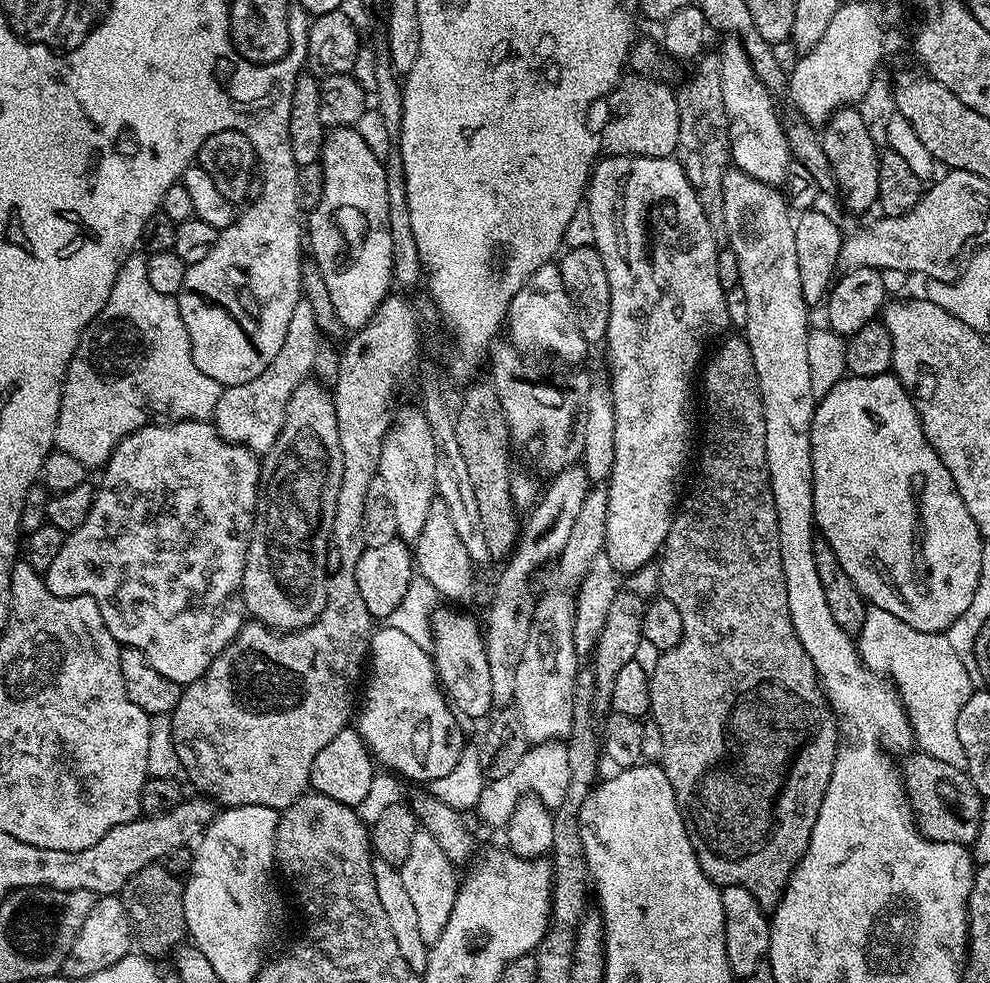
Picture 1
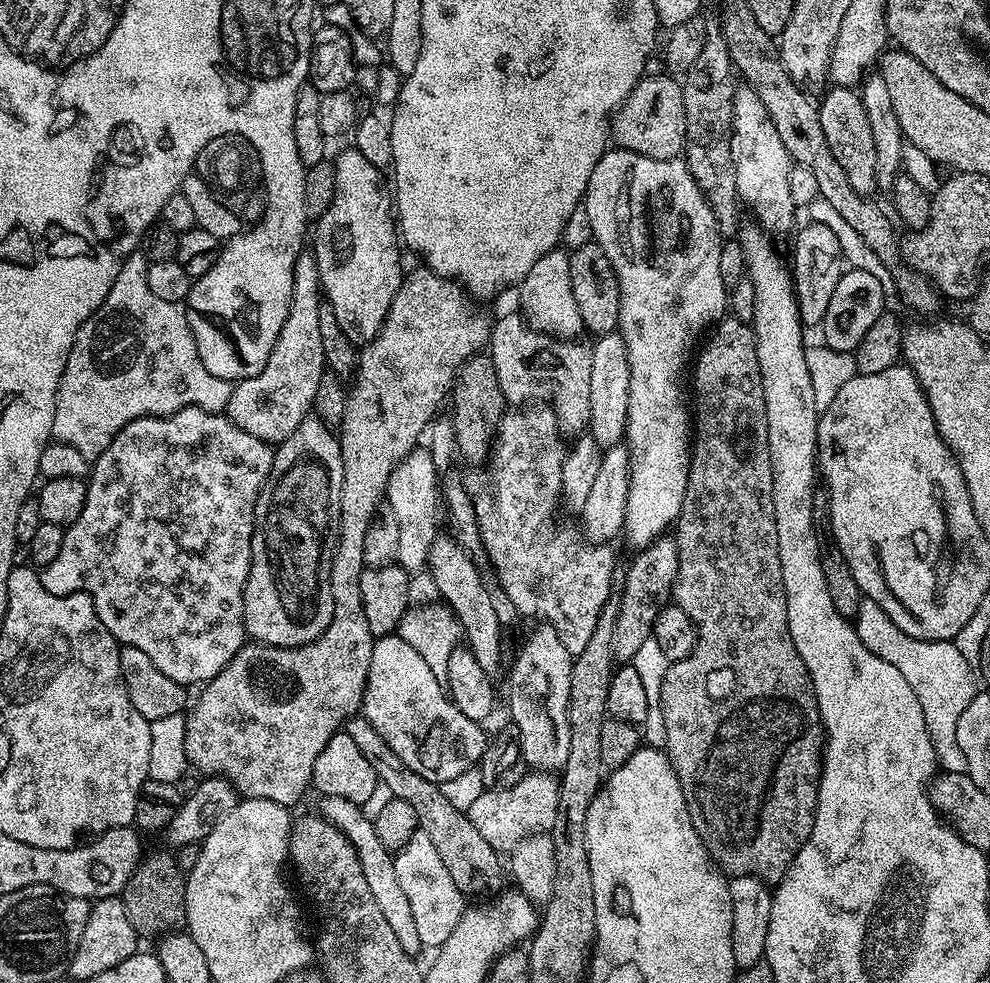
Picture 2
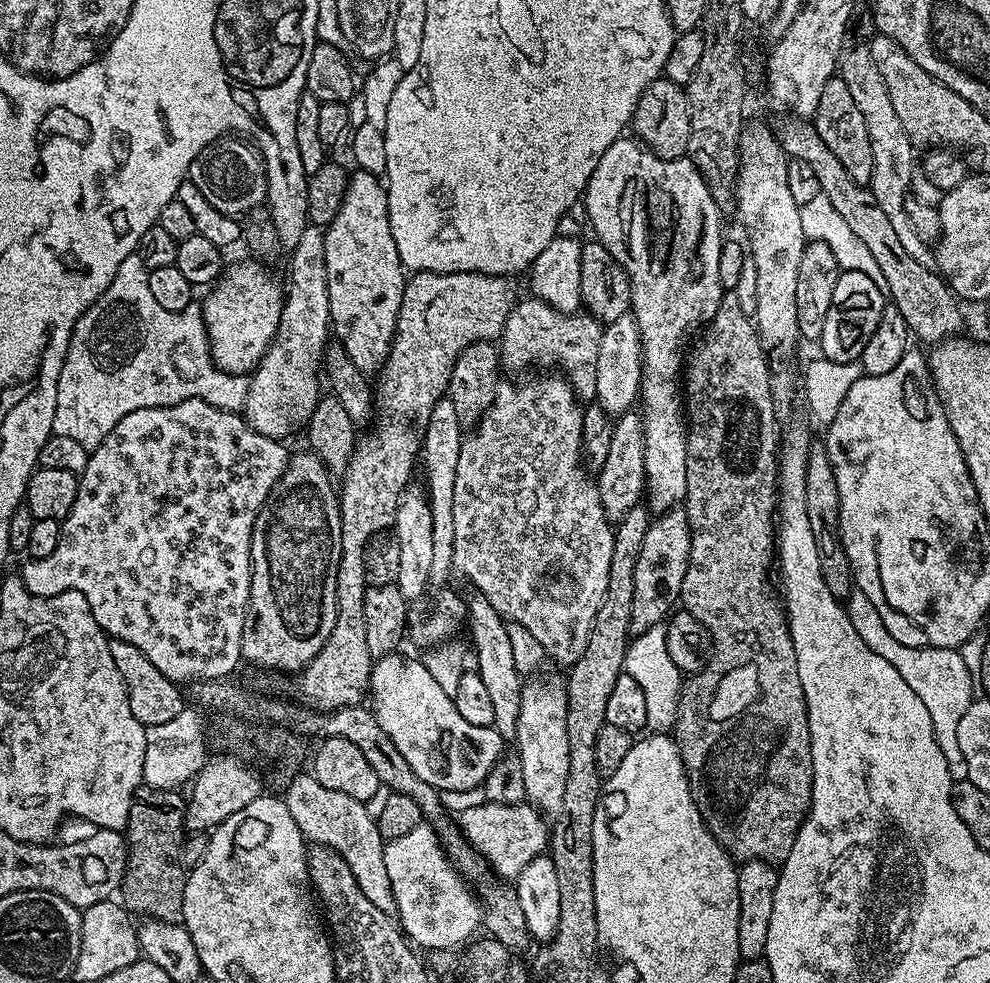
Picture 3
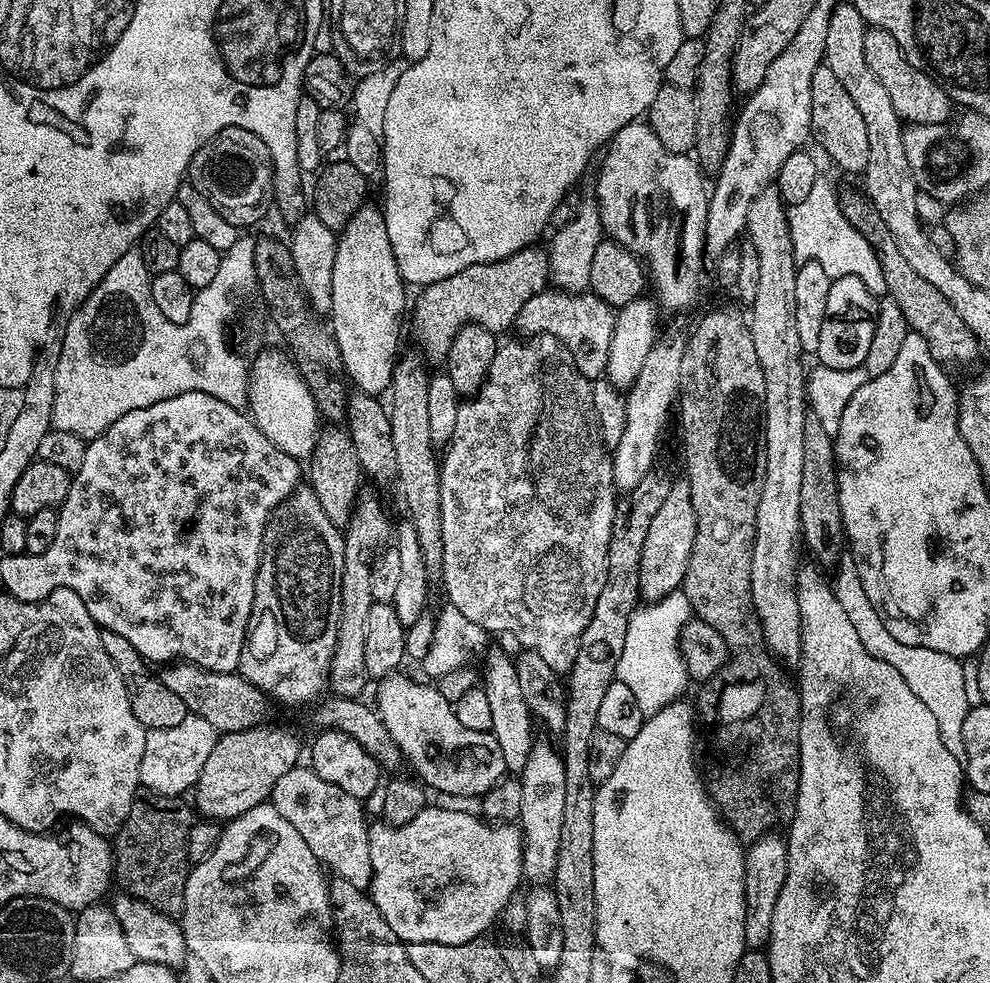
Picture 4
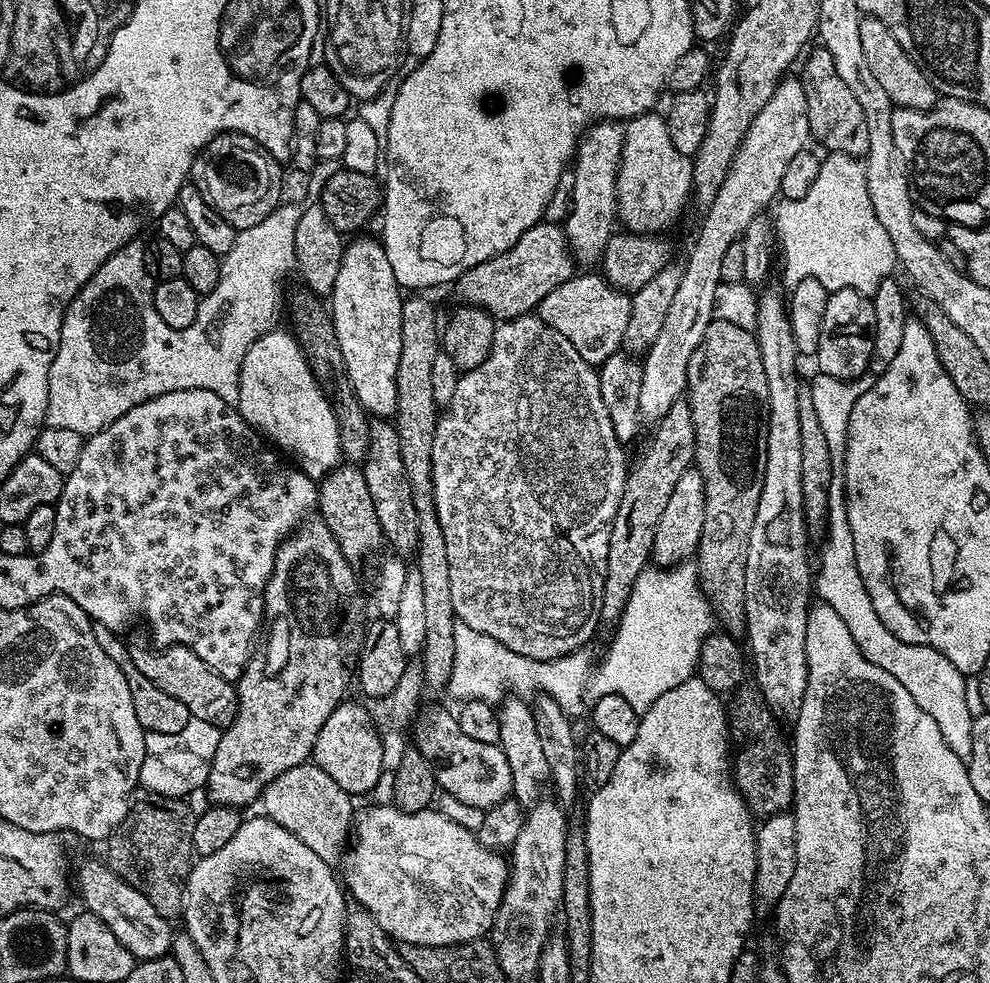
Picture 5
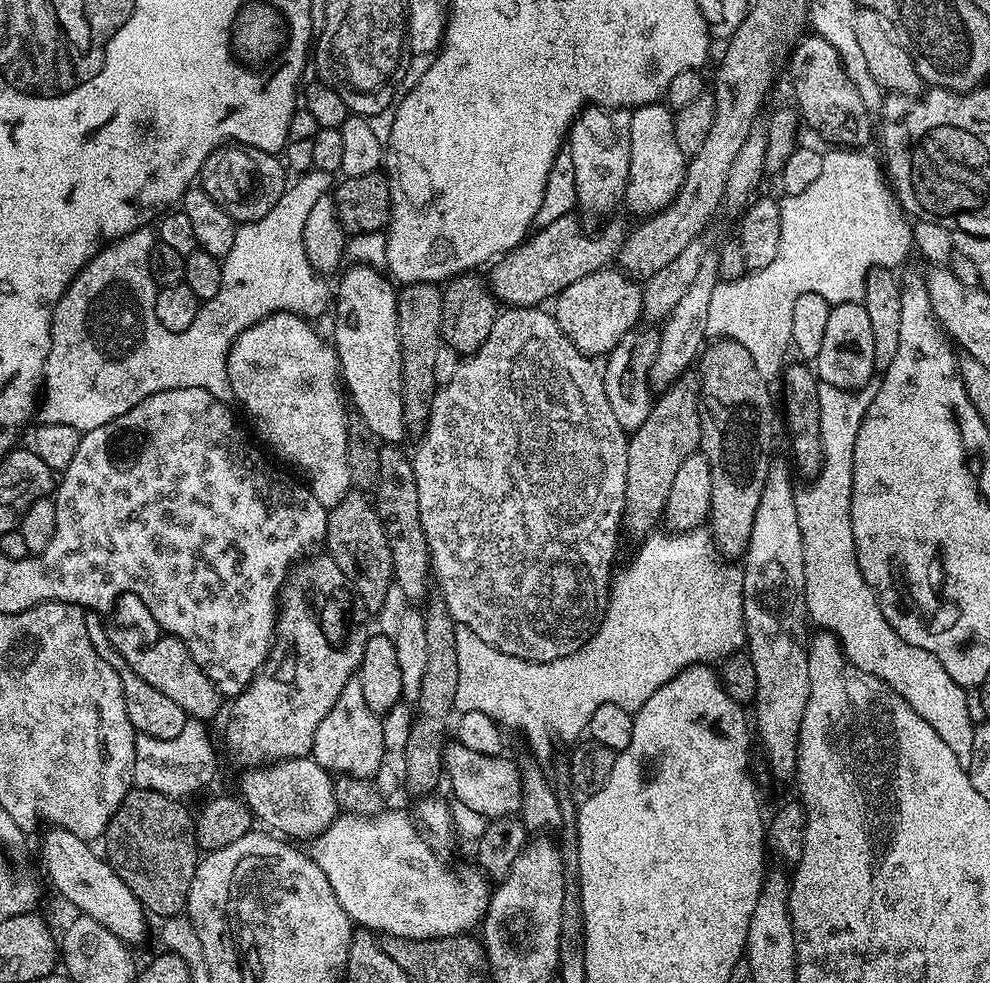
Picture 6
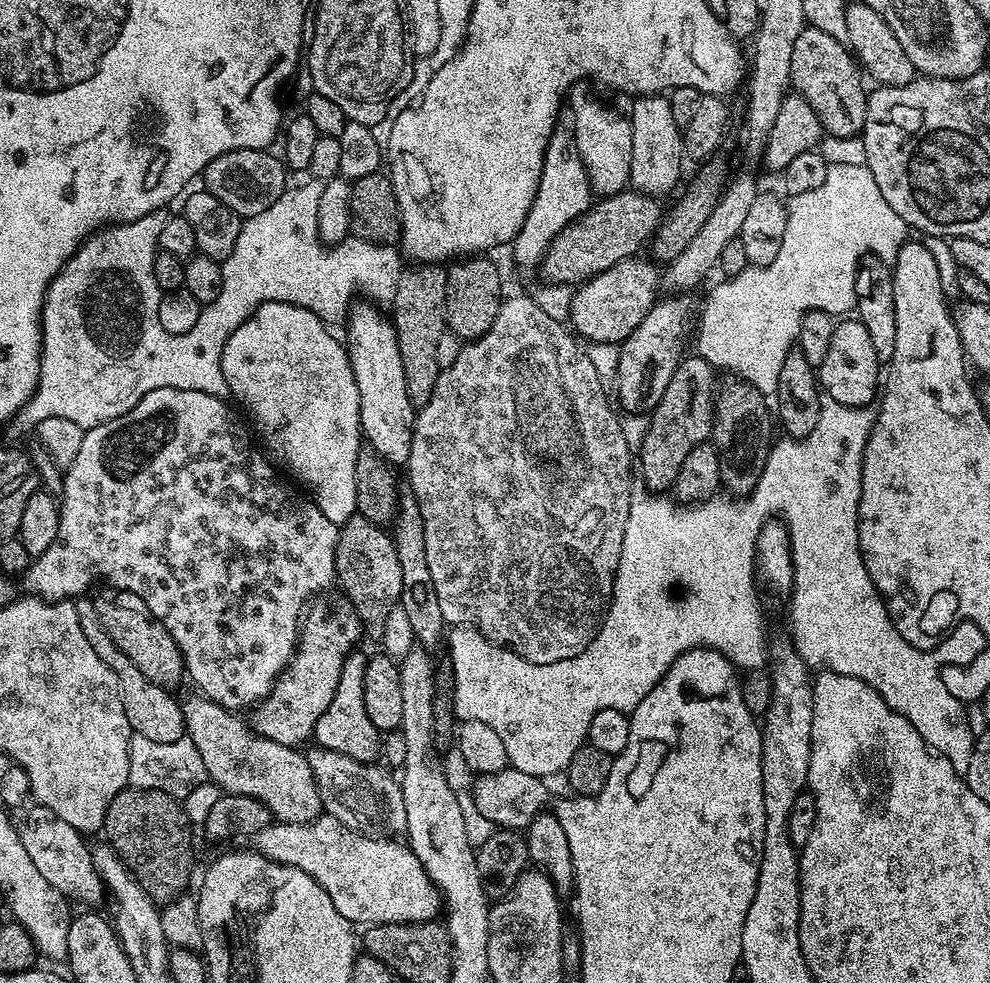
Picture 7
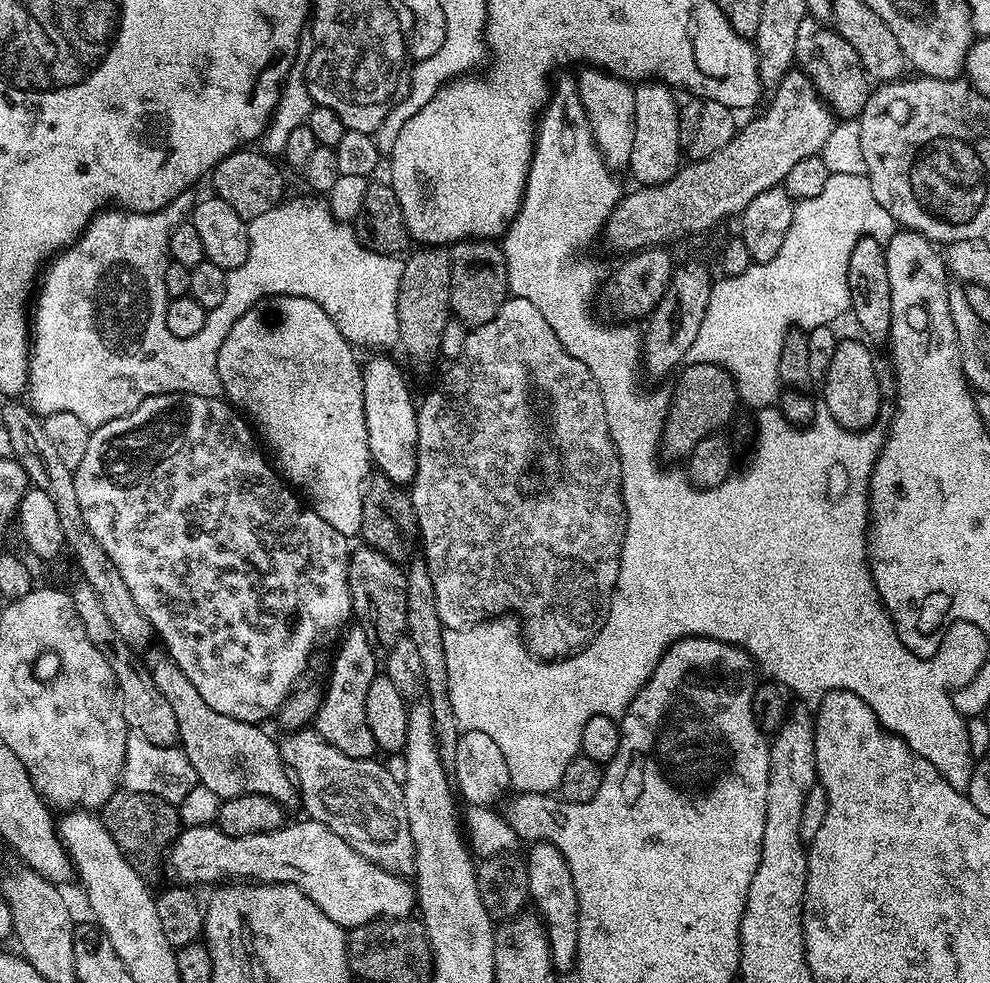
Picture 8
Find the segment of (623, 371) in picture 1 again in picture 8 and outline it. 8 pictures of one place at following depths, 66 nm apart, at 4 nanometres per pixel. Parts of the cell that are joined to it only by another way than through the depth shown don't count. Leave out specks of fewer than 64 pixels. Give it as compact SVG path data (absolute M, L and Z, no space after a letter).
M644 82L636 88L634 98L634 150L630 154L628 168L635 183L640 186L650 184L661 184L669 180L675 172L679 172L682 167L680 152L682 156L682 141L680 138L680 123L678 122L678 100L675 100L673 89L663 82Z

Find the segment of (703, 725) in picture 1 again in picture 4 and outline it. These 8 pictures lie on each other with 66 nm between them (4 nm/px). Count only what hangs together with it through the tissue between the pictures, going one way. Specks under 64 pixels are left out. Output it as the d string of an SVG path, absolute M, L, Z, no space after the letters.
M716 308L708 312L696 324L692 337L687 337L684 353L682 354L682 374L680 375L680 395L678 397L678 412L680 408L680 432L684 435L684 472L683 475L690 486L690 498L694 501L694 514L698 518L698 534L694 538L694 550L690 558L690 566L686 570L686 578L682 591L688 601L692 603L692 611L699 619L705 620L726 642L729 655L728 663L710 682L711 687L720 688L720 701L712 712L712 720L720 724L712 736L712 761L706 768L706 787L708 797L716 806L725 824L729 825L741 841L751 842L760 836L767 836L781 824L787 825L796 813L796 795L800 785L800 694L788 680L784 680L785 669L774 659L764 644L764 635L760 619L752 605L752 590L750 588L750 572L752 551L756 541L756 515L758 514L758 500L762 498L762 482L766 474L766 438L764 437L764 407L766 406L766 381L762 378L762 366L758 366L758 353L754 351L754 338L749 321L740 312L732 308Z

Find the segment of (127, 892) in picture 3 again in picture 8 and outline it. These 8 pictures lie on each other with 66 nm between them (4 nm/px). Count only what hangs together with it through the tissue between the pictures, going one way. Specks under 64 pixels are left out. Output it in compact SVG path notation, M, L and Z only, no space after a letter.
M117 790L99 809L98 815L104 821L106 830L110 830L110 838L118 842L118 850L122 850L124 857L144 874L148 874L159 860L161 863L165 859L182 831L177 805L145 792Z

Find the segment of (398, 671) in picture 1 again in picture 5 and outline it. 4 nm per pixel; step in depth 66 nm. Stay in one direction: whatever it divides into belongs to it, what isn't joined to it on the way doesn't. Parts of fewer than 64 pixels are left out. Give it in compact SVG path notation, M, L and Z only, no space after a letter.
M432 708L422 724L417 723L414 746L428 759L436 775L436 783L441 793L453 795L466 806L483 810L501 804L512 796L510 782L510 762L506 762L506 754L502 754L499 744L478 742L462 734L462 726L458 726L455 715L450 711Z

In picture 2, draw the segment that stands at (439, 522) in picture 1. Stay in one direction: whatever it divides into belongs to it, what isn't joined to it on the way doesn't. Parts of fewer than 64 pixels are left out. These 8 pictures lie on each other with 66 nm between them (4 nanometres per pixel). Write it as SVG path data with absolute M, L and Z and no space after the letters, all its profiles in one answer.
M440 534L430 546L426 572L432 575L432 584L440 591L439 599L452 608L459 620L468 651L478 658L478 666L488 676L495 677L500 668L500 616L475 562L464 553L458 541Z

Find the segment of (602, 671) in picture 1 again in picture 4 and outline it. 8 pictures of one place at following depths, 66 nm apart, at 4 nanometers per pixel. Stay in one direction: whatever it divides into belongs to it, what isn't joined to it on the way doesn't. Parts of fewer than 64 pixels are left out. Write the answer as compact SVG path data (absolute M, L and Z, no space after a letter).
M684 478L673 479L670 494L666 494L658 514L654 514L654 519L650 521L650 531L646 533L646 542L642 545L640 594L645 601L660 600L683 585L697 534L698 518L694 514L694 501L690 498L688 481Z

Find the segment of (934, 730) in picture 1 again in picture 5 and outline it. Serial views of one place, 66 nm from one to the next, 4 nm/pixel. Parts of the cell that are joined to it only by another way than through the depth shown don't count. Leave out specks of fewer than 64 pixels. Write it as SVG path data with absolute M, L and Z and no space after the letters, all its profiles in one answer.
M834 482L830 486L828 526L822 543L824 544L820 552L820 569L817 567L814 572L815 595L823 603L828 604L834 610L838 610L838 618L842 618L842 622L846 622L846 627L850 630L850 634L854 636L854 642L860 653L870 662L874 662L874 666L882 666L882 670L886 670L886 674L894 674L894 678L898 678L898 682L902 682L902 686L906 686L906 690L910 690L914 702L918 702L918 706L922 706L922 710L926 710L926 714L930 714L930 718L934 718L934 722L938 722L938 730L942 730L942 738L946 738L950 750L954 750L954 754L958 754L958 758L968 761L972 753L974 711L972 712L971 706L968 705L970 688L969 685L968 688L964 685L966 677L941 652L921 644L902 642L884 625L882 618L878 618L878 614L874 610L874 602L870 602L870 594L866 594L862 574L858 574L858 562L854 558L854 534L850 531L850 522L844 505L844 486L840 482Z

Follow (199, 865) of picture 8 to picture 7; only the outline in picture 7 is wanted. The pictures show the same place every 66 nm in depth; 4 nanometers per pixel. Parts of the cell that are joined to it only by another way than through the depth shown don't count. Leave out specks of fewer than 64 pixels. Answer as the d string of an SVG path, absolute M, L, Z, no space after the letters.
M324 814L308 824L272 823L254 837L255 847L266 858L279 864L289 864L314 878L326 894L330 894L330 902L334 902L334 910L342 914L354 926L371 926L374 924L426 924L437 919L442 912L442 897L436 891L435 884L426 874L422 862L418 860L407 843L396 838L380 838L375 840L372 834L361 834L357 829L347 828L332 816Z

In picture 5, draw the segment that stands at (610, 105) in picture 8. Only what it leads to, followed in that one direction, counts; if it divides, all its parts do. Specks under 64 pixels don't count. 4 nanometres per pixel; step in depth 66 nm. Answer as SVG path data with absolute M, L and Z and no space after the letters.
M597 120L587 128L576 146L574 163L570 168L570 211L562 221L568 247L577 261L584 264L601 263L606 242L614 235L618 224L616 210L616 179L624 145L624 124L619 120Z

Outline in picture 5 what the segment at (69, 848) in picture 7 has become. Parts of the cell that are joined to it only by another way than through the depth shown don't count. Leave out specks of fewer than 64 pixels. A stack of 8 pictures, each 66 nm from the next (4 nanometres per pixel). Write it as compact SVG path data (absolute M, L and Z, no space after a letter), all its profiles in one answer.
M88 860L80 869L74 872L74 888L80 891L80 900L87 911L93 912L100 921L130 950L137 961L153 960L159 956L166 956L172 950L174 928L171 928L169 917L158 914L154 906L144 895L138 894L134 886L127 884L114 870L108 868L107 863Z

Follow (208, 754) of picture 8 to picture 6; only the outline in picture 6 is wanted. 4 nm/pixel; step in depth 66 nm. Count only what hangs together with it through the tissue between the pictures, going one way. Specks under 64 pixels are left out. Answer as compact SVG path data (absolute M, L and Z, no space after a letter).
M308 756L253 767L241 778L238 792L250 806L253 817L265 824L261 824L265 829L293 841L308 842L321 836L338 815L333 777Z

